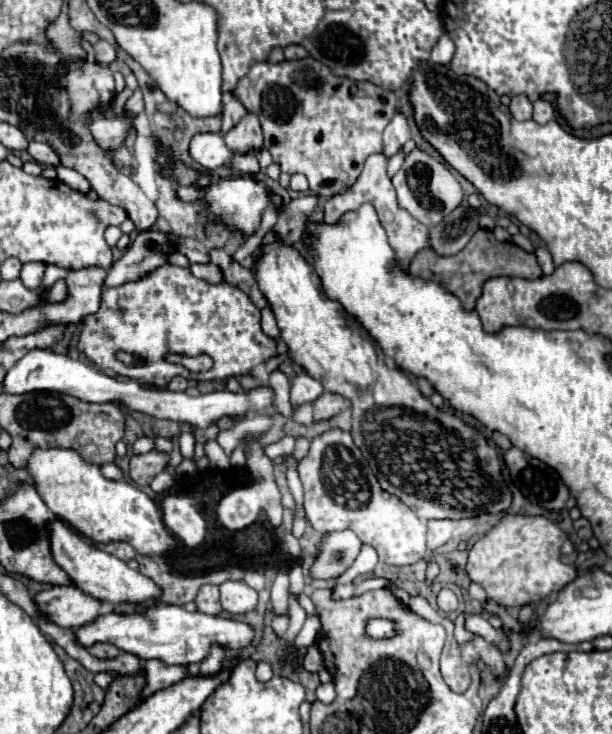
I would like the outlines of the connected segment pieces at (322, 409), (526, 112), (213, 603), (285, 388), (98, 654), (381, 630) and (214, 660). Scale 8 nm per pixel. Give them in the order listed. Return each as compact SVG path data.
M329 390L323 392L323 396L319 396L319 400L315 400L313 404L313 418L315 422L327 420L339 412L343 412L347 408L347 400L341 394L333 394Z
M513 96L511 104L509 104L509 110L511 110L515 120L529 120L531 114L533 114L533 106L527 100L527 96Z
M205 584L197 598L195 598L197 610L205 612L205 614L219 614L221 612L221 604L219 604L219 588L213 584Z
M275 370L269 376L269 384L271 388L275 388L275 406L279 410L279 414L283 414L285 418L293 418L293 406L289 402L289 380L285 374L281 374L279 370Z
M93 644L89 648L89 652L95 656L95 658L101 658L101 660L111 660L119 654L119 648L115 648L113 644Z
M371 620L367 626L367 634L373 638L391 638L395 632L389 620Z
M211 648L211 656L207 656L207 660L199 664L199 676L203 678L215 676L223 670L223 666L225 666L225 652L221 648Z

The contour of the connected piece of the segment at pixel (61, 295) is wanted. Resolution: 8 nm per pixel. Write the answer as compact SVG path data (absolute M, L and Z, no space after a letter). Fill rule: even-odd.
M59 279L52 287L43 295L43 301L55 304L65 302L69 290L64 279Z

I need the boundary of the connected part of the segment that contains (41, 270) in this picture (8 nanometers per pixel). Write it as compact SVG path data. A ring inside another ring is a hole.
M29 262L29 264L23 264L23 270L21 270L21 282L29 288L29 290L37 290L41 288L43 284L43 274L45 274L45 264L39 264L39 262Z

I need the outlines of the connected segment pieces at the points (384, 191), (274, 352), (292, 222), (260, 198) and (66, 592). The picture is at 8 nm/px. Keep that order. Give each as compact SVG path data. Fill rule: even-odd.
M373 154L365 160L365 166L363 166L363 172L361 176L357 178L357 182L341 192L341 194L335 194L333 198L329 198L325 202L325 208L323 208L323 222L327 224L337 224L339 218L345 214L345 212L351 212L351 210L357 210L361 204L369 202L373 204L373 208L377 210L377 216L379 216L379 222L381 226L385 228L387 232L387 238L389 238L389 244L395 252L395 258L399 264L395 264L397 268L401 268L403 272L409 270L409 264L411 264L411 258L423 250L427 246L427 232L429 228L419 224L419 220L415 220L407 210L403 210L399 204L397 204L397 198L395 198L395 190L391 186L391 178L387 176L387 156L385 154Z
M165 264L145 276L139 282L127 282L117 288L105 288L101 308L97 314L91 314L79 322L81 340L79 350L101 370L113 372L119 376L127 376L133 380L145 380L149 384L155 384L159 388L165 388L173 376L193 378L193 380L223 380L231 376L243 376L249 374L255 366L271 360L273 356L279 356L279 344L275 338L269 338L259 324L259 310L251 304L249 296L245 296L239 288L229 286L227 282L219 284L207 284L191 274L187 268L179 268L173 264ZM119 350L135 352L141 358L145 358L145 366L125 366L115 358ZM167 352L179 352L181 356L199 356L209 354L215 360L215 366L209 372L193 374L185 366L179 364L167 364L163 356Z
M303 194L303 198L291 200L283 214L279 216L277 224L267 232L267 236L263 238L263 244L269 244L271 240L275 240L277 236L289 244L295 244L297 240L301 240L303 230L305 230L305 220L307 216L311 216L313 208L317 206L317 196L309 196Z
M219 178L211 186L207 186L203 194L203 200L207 202L207 214L219 216L231 230L239 230L243 236L251 236L259 228L269 198L275 202L277 210L281 210L281 198L277 194L267 196L267 186L263 186L255 178Z
M53 586L33 596L39 614L63 628L79 628L99 616L99 600L77 586Z

